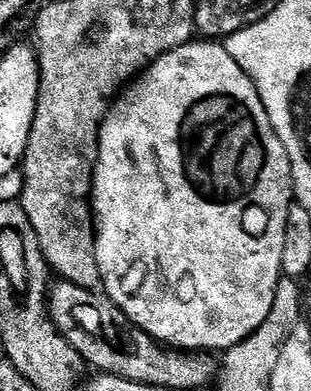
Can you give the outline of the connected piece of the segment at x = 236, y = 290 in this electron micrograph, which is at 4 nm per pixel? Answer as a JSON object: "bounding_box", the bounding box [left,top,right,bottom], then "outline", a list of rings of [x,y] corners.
{"bounding_box":[92,39,295,351],"outline":[[[197,39],[179,47],[151,62],[149,68],[110,104],[101,124],[92,210],[96,226],[97,263],[104,294],[162,346],[182,351],[224,351],[235,347],[235,343],[243,343],[251,331],[263,327],[263,319],[271,315],[271,303],[275,303],[275,291],[283,276],[283,239],[287,235],[287,215],[293,204],[295,194],[291,159],[287,155],[287,147],[283,147],[283,139],[279,139],[275,127],[271,127],[271,119],[263,107],[263,99],[259,99],[255,83],[245,74],[243,67],[227,55],[224,44]]]}

